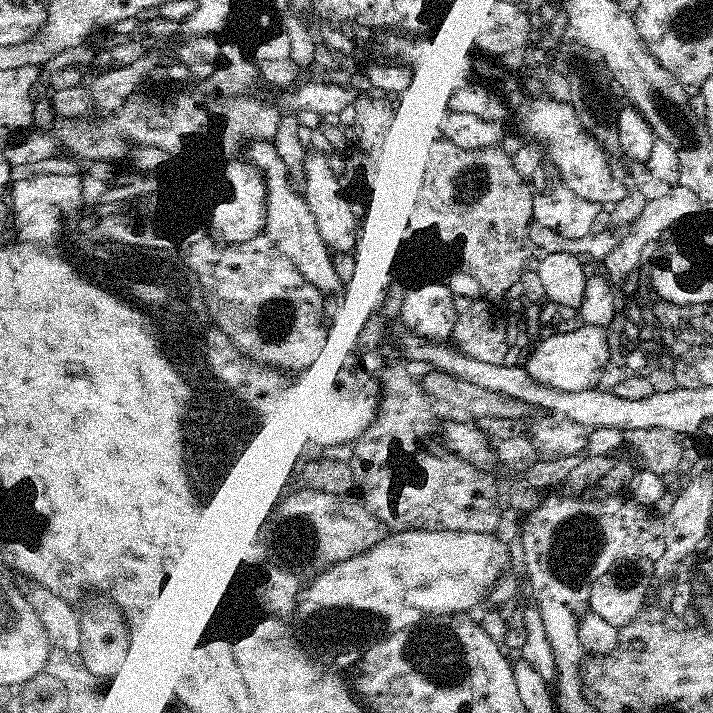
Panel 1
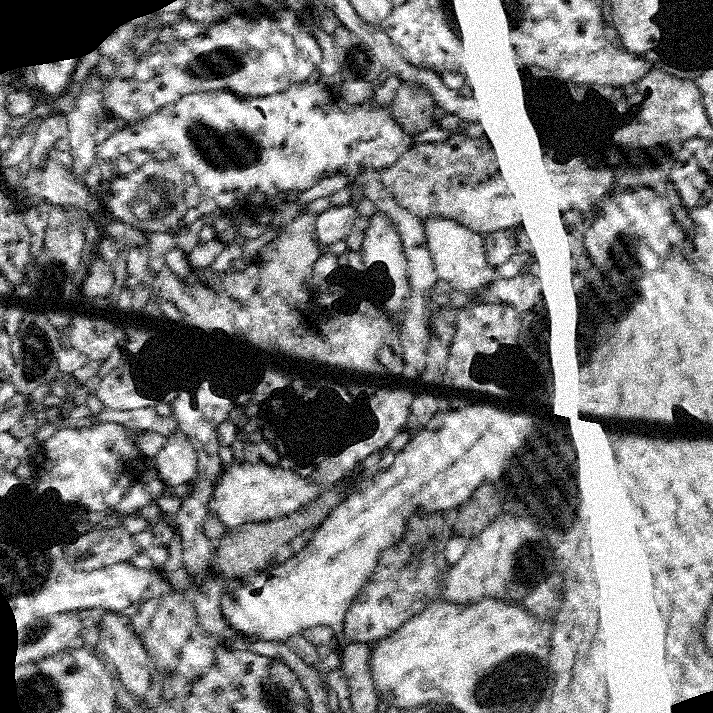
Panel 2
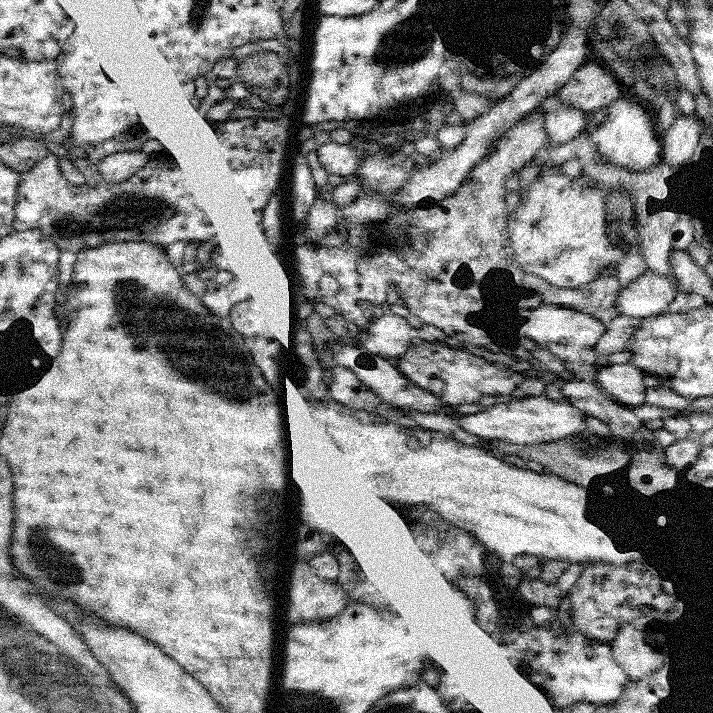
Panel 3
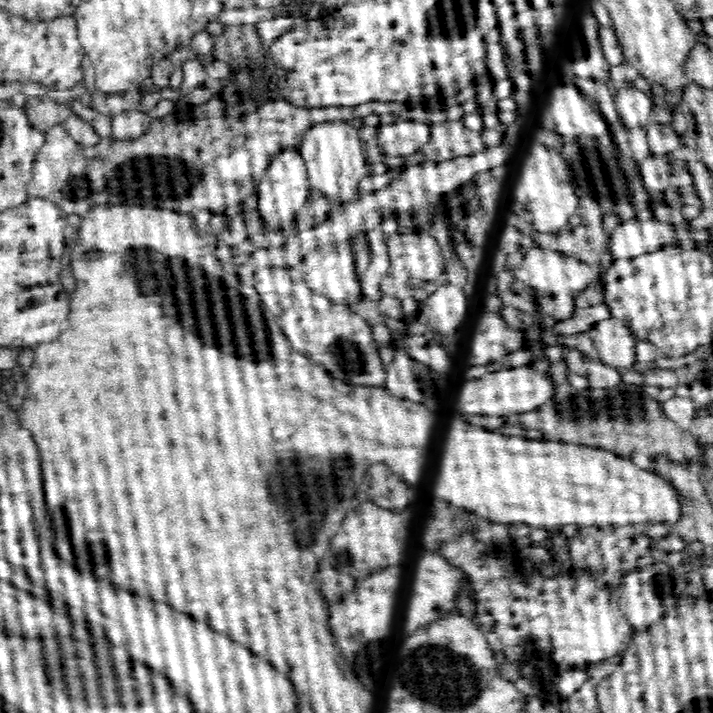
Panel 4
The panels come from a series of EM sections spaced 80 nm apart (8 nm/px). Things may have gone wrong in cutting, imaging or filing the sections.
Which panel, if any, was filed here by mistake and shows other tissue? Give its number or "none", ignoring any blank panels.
none

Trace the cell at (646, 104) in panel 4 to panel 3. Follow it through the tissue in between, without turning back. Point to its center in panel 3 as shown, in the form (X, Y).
(680, 142)

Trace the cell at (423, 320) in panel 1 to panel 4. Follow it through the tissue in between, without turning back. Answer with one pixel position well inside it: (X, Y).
(445, 309)

